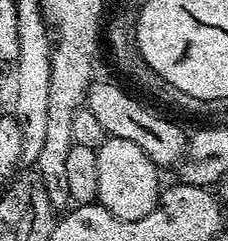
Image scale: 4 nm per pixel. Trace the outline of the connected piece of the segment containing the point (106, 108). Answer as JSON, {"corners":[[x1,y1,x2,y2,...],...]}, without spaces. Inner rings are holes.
{"corners":[[91,83,85,103,92,110,92,114,96,114,100,126,104,126,107,137,115,136,116,138,124,138,128,142,136,142,136,146,140,146,144,150,144,154,148,154,148,158,152,163,159,166,177,165,182,159,186,151,187,133,182,133,182,128,178,124,173,124,170,120,165,120,158,112,153,112,150,108,145,108,138,100,133,100,125,87,117,88,114,84,98,84]]}

